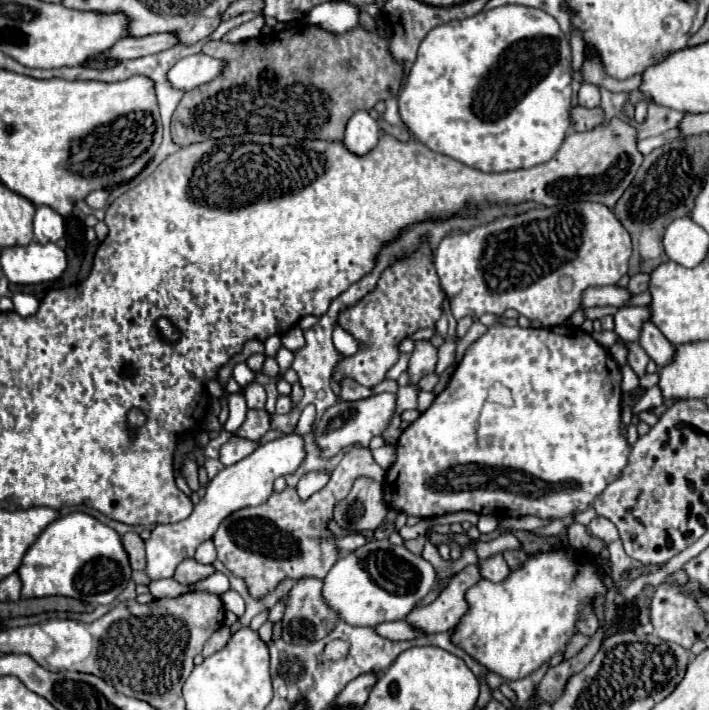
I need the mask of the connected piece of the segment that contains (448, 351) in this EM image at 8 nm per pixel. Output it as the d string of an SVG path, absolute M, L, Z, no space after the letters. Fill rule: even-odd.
M446 341L440 349L438 349L438 363L436 363L436 375L440 375L454 359L454 349L456 349L456 341Z

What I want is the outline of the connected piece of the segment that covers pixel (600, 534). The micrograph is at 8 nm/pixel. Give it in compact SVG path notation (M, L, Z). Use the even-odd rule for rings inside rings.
M594 517L594 519L590 521L588 529L590 529L590 533L592 533L596 539L604 541L606 545L618 541L618 531L616 531L614 523L608 521L608 519L604 519L604 517Z

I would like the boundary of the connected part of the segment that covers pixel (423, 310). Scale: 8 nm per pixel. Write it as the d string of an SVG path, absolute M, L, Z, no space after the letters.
M420 249L406 261L386 269L380 277L380 283L376 285L376 291L366 295L354 307L342 311L338 317L340 327L344 327L360 341L360 351L352 357L344 357L336 365L332 373L334 381L342 383L344 379L354 379L364 387L378 385L386 371L398 361L398 343L418 329L434 327L442 315L442 303L444 291L430 261L428 249Z

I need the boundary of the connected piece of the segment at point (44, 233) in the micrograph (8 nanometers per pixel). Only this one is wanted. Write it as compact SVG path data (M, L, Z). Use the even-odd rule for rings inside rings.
M38 207L34 215L34 237L40 245L56 243L64 235L64 219L50 207Z

